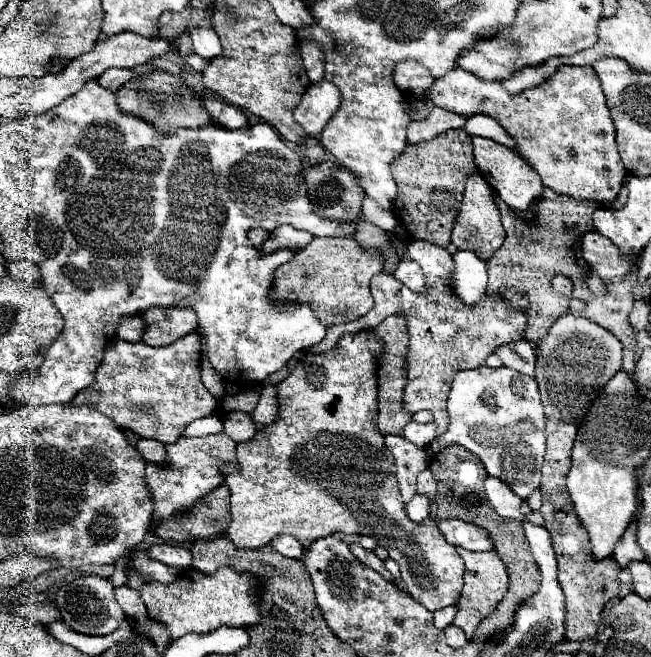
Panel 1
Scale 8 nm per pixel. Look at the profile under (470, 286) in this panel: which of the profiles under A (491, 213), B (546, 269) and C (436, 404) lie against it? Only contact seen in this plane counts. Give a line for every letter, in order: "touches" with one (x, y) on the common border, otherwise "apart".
A: touches (474, 253)
B: touches (488, 277)
C: touches (468, 304)

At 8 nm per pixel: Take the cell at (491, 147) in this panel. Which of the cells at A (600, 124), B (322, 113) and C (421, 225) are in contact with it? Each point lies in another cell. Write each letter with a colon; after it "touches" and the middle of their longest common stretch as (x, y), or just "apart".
A: touches (531, 166)
B: apart
C: touches (473, 154)

